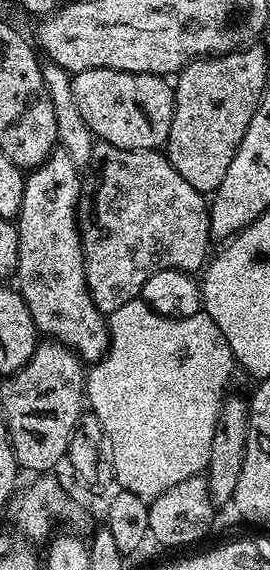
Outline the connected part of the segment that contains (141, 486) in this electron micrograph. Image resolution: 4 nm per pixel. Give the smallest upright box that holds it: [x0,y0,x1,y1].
[86,297,234,500]

